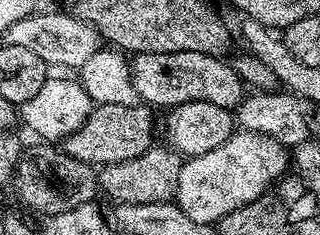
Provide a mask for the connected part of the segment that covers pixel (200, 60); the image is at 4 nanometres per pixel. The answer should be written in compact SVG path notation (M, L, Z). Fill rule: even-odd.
M149 52L130 59L133 88L137 88L140 103L152 108L170 108L190 102L208 102L234 111L245 97L245 83L233 72L227 60L201 52Z

